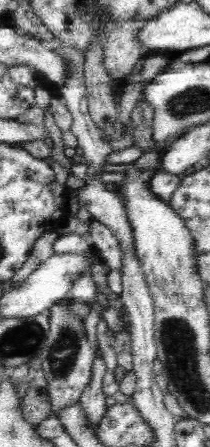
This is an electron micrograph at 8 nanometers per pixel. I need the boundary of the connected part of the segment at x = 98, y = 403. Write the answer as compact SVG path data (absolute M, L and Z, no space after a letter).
M99 347L94 351L90 382L84 387L84 392L79 399L82 410L84 410L84 416L94 430L96 430L96 424L103 419L107 409L105 404L107 396L102 390L102 378L106 371L106 364L100 352Z

